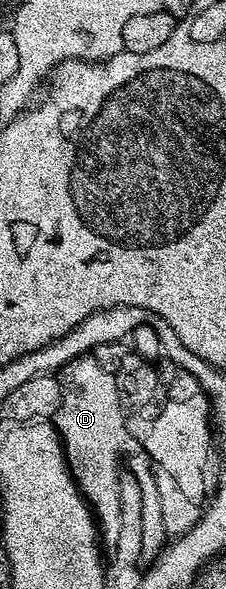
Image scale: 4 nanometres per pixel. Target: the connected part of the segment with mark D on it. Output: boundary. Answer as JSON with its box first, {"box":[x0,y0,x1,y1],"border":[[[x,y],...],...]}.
{"box":[53,354,129,544],"border":[[[88,354],[73,358],[62,367],[59,376],[64,392],[53,424],[65,447],[65,461],[69,463],[73,481],[89,503],[104,541],[106,538],[106,543],[111,544],[117,539],[121,527],[119,488],[123,474],[117,469],[121,466],[121,453],[129,442],[129,428],[123,424],[121,416],[116,375]]]}

